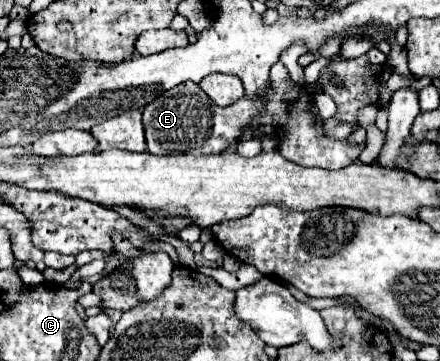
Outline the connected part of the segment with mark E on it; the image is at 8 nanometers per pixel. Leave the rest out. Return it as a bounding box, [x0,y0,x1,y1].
[143,62,365,170]

